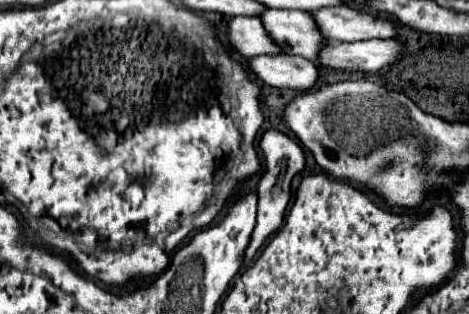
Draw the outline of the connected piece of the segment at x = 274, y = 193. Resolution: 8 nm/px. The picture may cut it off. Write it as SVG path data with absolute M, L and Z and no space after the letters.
M278 130L264 132L264 136L260 140L260 148L266 158L266 168L264 168L264 174L260 176L260 184L258 184L258 222L256 222L250 246L246 248L244 264L248 264L252 260L252 256L256 254L256 250L262 246L262 242L282 226L284 212L290 202L290 182L296 174L300 174L304 170L304 164L306 164L306 156L304 156L304 150L300 148L300 144Z

